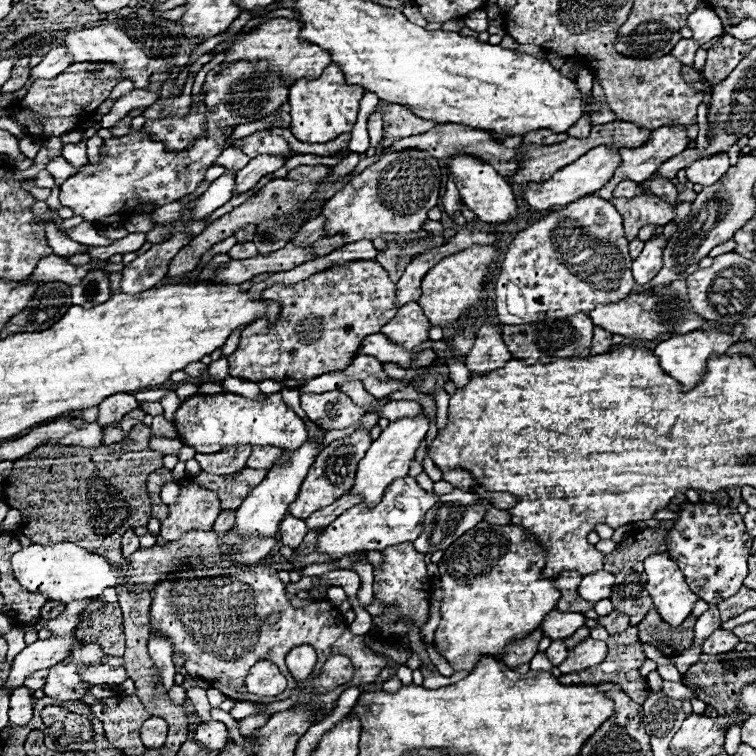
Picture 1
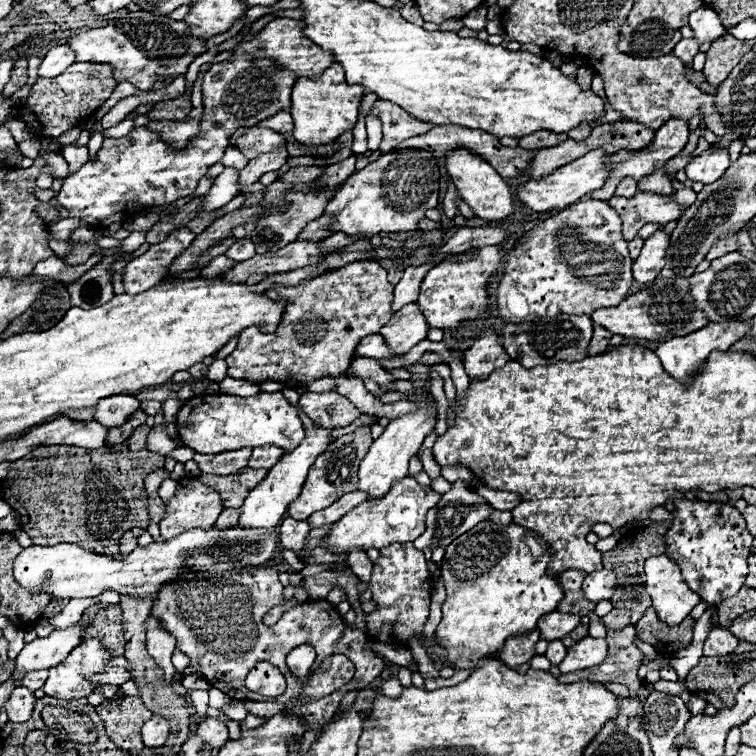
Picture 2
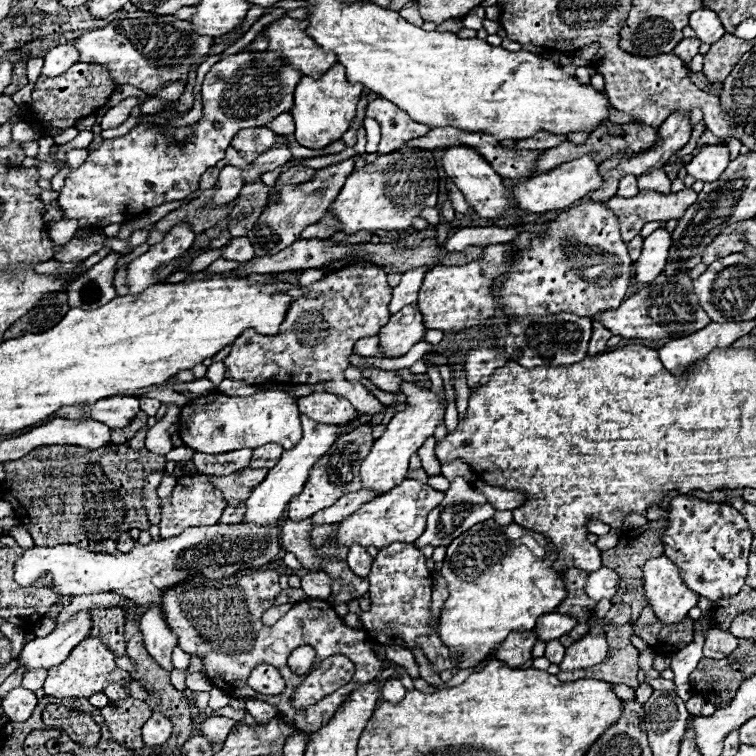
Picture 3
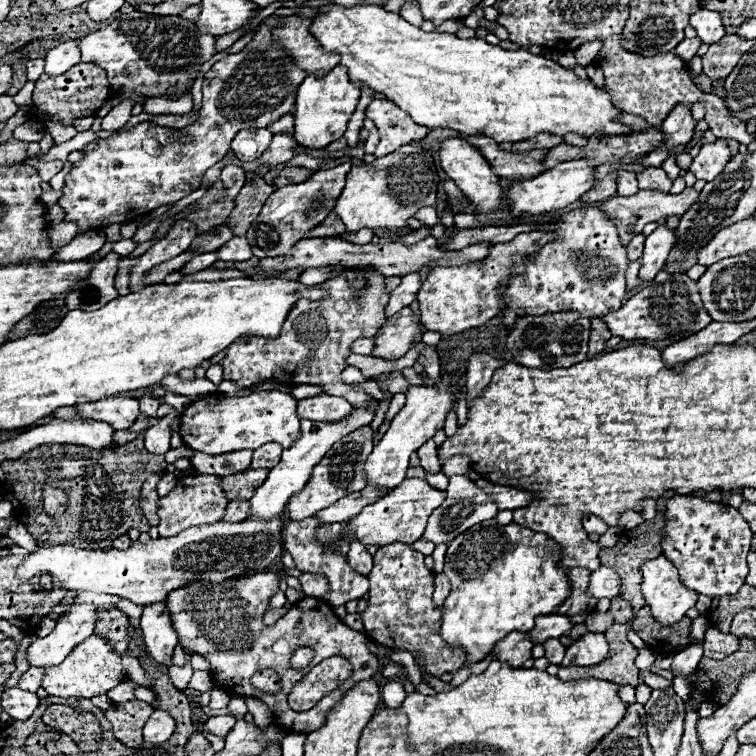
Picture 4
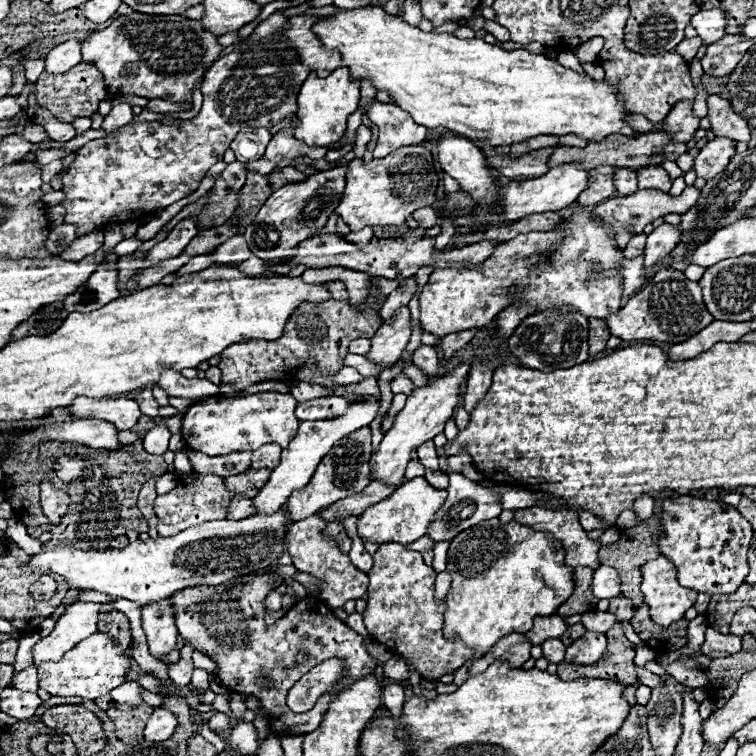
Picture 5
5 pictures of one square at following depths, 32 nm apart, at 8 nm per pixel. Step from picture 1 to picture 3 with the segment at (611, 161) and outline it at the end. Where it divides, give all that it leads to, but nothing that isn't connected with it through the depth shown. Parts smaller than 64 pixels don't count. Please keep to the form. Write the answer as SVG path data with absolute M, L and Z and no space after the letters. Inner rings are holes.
M594 154L582 156L578 160L560 164L552 172L532 176L524 182L518 182L510 192L514 204L518 206L518 210L528 210L528 212L534 212L534 214L542 214L542 212L550 212L550 210L564 210L564 208L572 206L576 200L584 198L588 192L602 186L602 178L598 174L598 164L596 164L594 158L596 158Z

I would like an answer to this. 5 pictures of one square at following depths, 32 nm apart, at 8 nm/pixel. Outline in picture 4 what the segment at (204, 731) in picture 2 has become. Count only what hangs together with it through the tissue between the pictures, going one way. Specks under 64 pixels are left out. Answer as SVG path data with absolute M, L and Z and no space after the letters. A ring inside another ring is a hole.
M212 716L206 722L206 728L208 728L208 732L224 738L232 730L234 724L236 724L236 718L232 718L232 716Z

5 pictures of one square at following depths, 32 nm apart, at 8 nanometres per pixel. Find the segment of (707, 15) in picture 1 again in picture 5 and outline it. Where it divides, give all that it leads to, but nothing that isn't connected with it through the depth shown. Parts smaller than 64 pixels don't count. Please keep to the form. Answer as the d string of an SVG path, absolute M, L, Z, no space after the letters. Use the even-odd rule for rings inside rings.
M722 8L700 10L696 16L692 16L692 26L708 46L726 34L726 12Z

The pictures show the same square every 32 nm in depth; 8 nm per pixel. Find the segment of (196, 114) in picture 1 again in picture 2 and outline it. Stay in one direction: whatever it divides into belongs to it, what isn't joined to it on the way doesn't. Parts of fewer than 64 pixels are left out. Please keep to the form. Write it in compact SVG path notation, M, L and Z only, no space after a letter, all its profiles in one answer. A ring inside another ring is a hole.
M160 120L160 122L148 122L146 126L162 136L164 142L168 142L172 148L184 148L190 138L198 134L200 120L192 122L174 122L174 120Z

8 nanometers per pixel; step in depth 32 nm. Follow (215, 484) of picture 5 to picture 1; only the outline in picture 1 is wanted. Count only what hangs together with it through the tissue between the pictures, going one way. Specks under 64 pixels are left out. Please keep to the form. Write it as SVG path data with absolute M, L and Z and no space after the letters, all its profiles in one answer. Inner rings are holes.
M180 482L180 496L168 506L168 518L160 524L164 540L178 540L190 530L208 530L220 514L220 500L216 492L194 482Z

